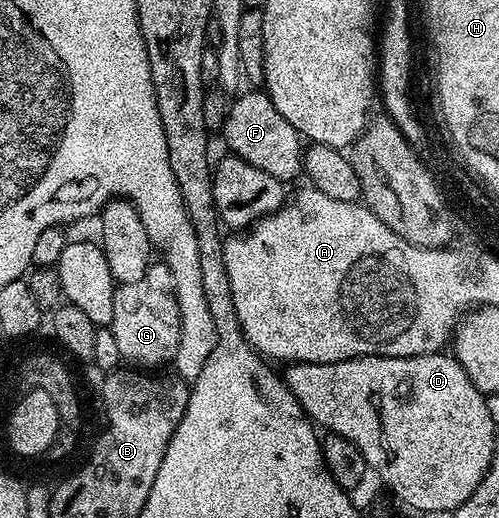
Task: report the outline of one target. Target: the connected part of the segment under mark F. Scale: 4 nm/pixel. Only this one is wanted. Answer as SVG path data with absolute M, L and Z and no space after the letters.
M247 91L251 92L245 93L244 96L236 95L230 101L221 138L231 147L228 148L230 155L241 157L245 162L249 162L249 166L257 166L257 170L265 170L265 174L273 174L273 178L290 182L295 175L303 172L304 141L299 131L289 126L289 122L285 122L281 114L277 114L277 106L273 106L266 91Z

